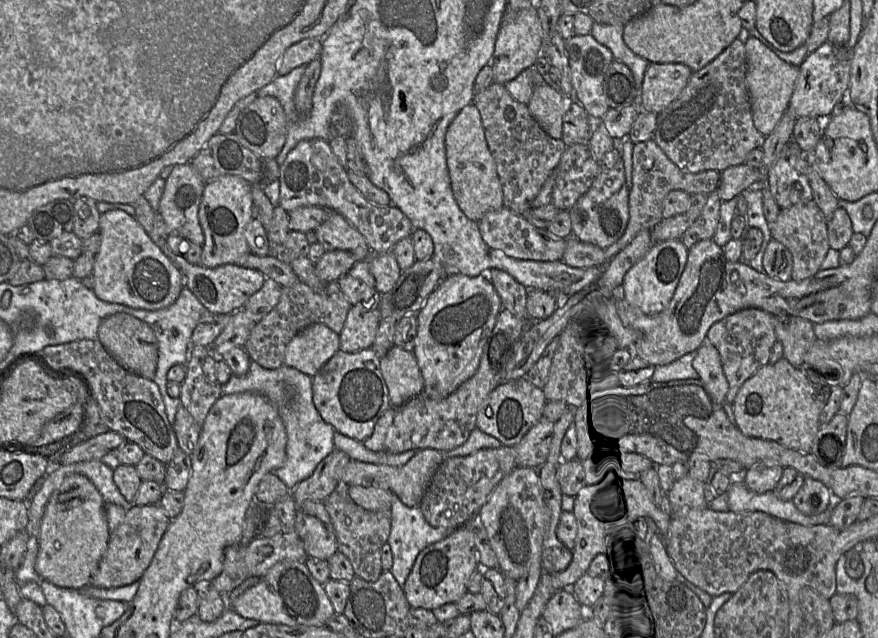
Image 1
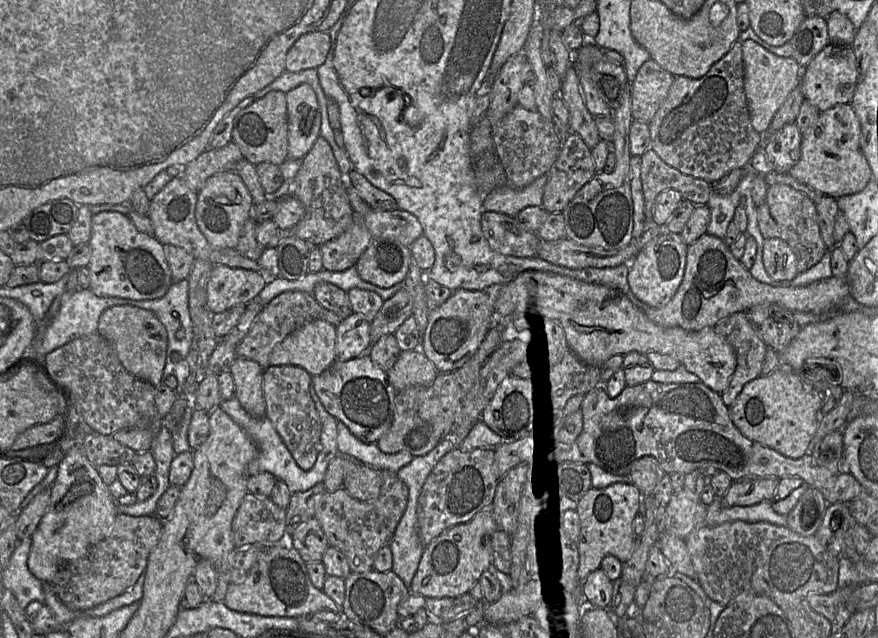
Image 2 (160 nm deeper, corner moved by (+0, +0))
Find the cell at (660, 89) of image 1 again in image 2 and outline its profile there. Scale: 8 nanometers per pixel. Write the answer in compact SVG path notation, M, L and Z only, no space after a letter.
M649 59L639 68L631 86L631 114L649 124L666 99L675 76Z

